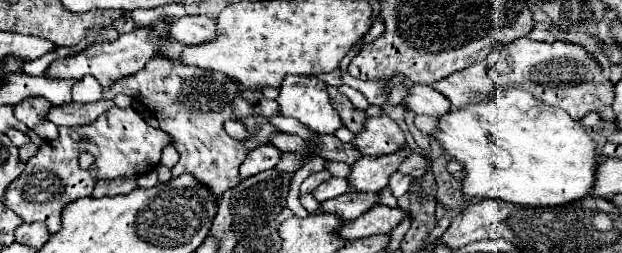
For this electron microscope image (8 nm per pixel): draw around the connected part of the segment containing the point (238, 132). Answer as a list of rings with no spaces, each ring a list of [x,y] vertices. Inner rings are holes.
[[[232,119],[224,123],[227,134],[236,140],[245,140],[248,137],[248,131],[242,121]]]

